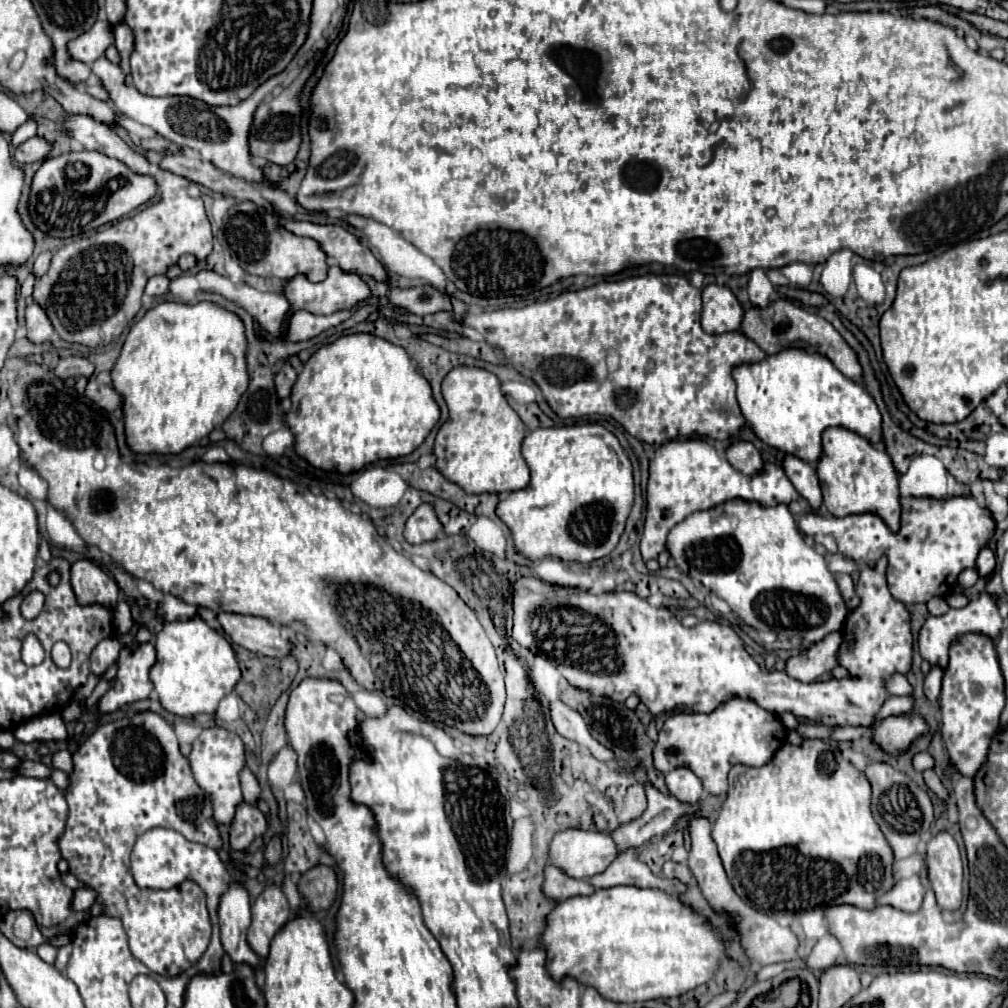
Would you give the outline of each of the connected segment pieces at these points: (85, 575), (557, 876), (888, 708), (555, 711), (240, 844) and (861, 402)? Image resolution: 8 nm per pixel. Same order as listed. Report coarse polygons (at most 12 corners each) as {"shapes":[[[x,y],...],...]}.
{"shapes":[[[76,561],[70,581],[80,605],[116,607],[118,585],[94,563]],[[560,867],[544,869],[544,893],[556,901],[588,895],[586,879],[568,877]],[[912,695],[888,697],[878,717],[908,713],[916,705]],[[560,699],[550,701],[556,731],[590,749],[598,761],[610,761],[574,709]],[[248,803],[230,823],[232,849],[248,845],[268,829],[264,813]],[[784,349],[734,369],[748,427],[802,461],[844,427],[880,443],[872,395]]]}

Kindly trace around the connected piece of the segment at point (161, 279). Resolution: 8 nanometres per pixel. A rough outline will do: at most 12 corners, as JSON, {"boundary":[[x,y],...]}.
{"boundary":[[166,275],[150,277],[148,295],[164,295],[170,279]]}

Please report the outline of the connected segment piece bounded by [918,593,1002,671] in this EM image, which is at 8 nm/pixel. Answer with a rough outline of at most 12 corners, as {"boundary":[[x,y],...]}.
{"boundary":[[988,593],[964,609],[926,619],[920,655],[948,669],[948,649],[964,633],[996,641],[1002,617]]}

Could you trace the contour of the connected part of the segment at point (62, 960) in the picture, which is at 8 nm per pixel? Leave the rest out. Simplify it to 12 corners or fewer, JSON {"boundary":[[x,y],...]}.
{"boundary":[[70,945],[58,949],[56,967],[58,971],[66,969],[72,947]]}

